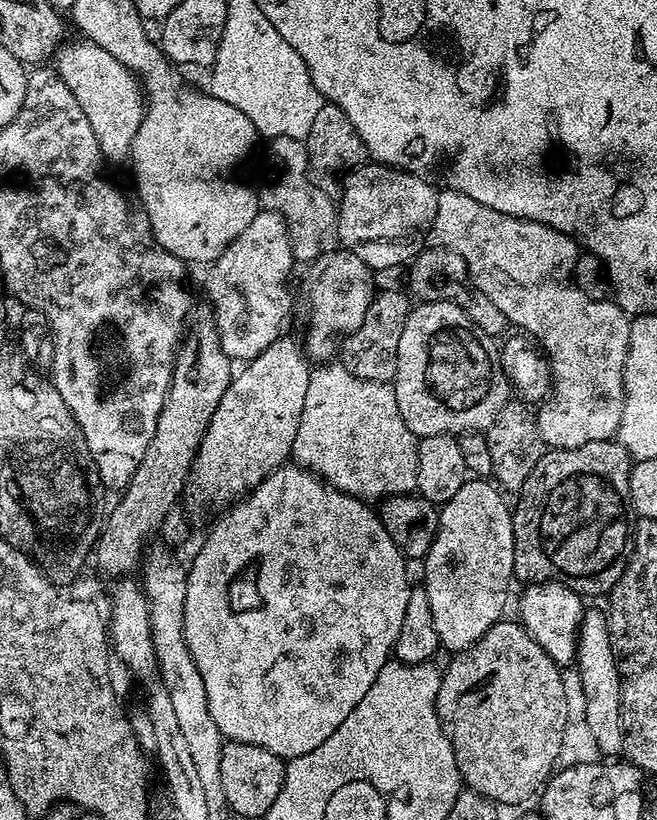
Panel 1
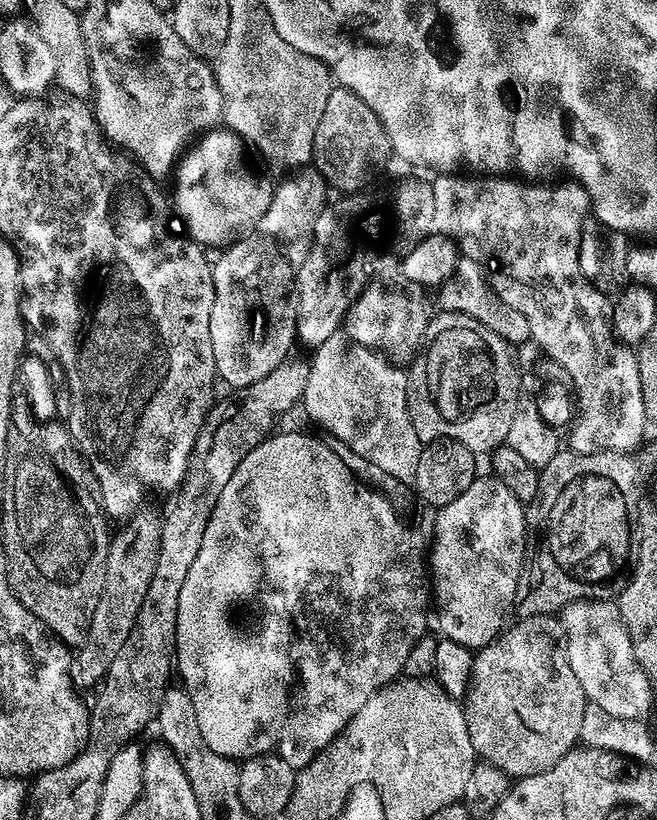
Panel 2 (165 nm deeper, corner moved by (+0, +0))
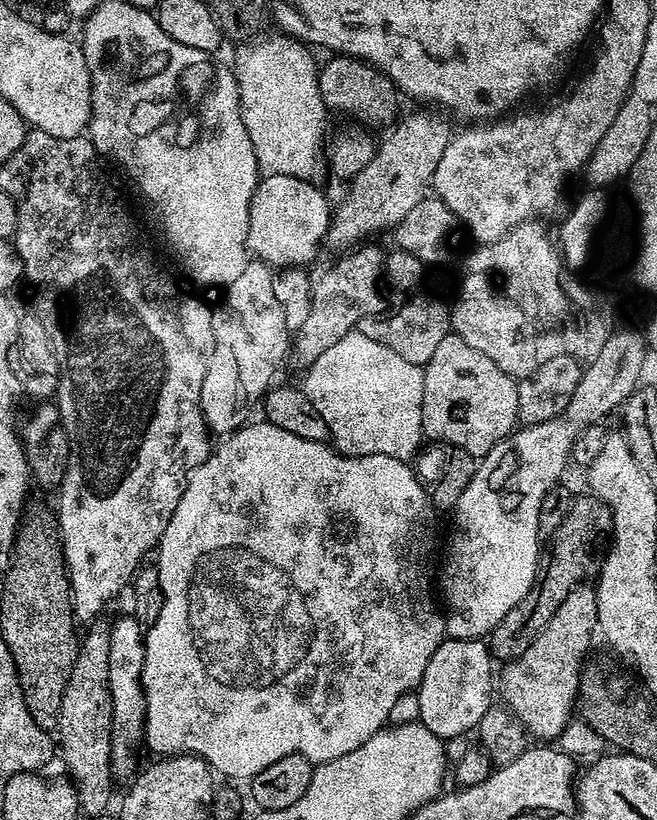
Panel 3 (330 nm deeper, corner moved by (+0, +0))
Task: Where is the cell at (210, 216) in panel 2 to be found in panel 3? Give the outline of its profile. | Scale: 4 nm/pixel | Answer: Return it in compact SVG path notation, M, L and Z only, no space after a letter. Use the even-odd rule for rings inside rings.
M284 174L264 176L256 185L250 202L248 251L257 261L283 270L308 266L315 258L330 227L328 200L316 186L309 180L290 178Z

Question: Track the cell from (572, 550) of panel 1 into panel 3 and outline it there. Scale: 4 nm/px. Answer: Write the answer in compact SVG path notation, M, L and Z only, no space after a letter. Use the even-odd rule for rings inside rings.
M591 494L578 495L571 501L568 513L561 525L548 537L540 553L540 562L536 566L534 586L530 586L530 594L494 626L490 634L491 654L497 661L507 662L518 658L538 638L538 634L550 622L554 610L562 606L562 598L570 594L570 590L581 587L591 581L600 571L601 553L605 551L612 535L612 511Z

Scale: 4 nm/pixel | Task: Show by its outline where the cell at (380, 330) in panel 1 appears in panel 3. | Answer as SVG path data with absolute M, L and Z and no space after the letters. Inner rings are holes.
M401 250L389 257L388 272L392 276L400 276L396 280L396 305L389 307L374 316L362 318L358 326L359 332L366 338L374 338L374 342L382 342L394 354L406 358L406 362L426 365L434 354L434 349L442 342L442 338L450 335L452 327L452 305L449 297L444 297L436 289L436 284L424 273L426 264L414 254Z

